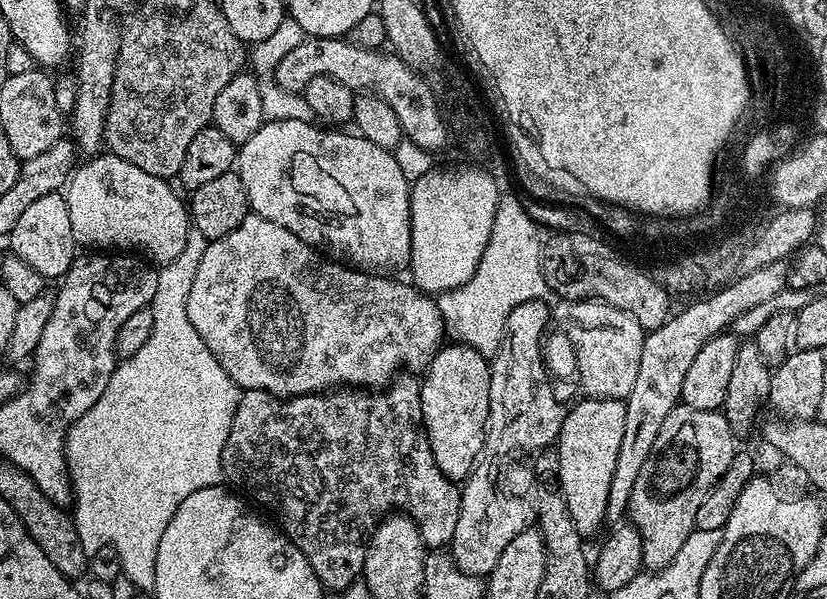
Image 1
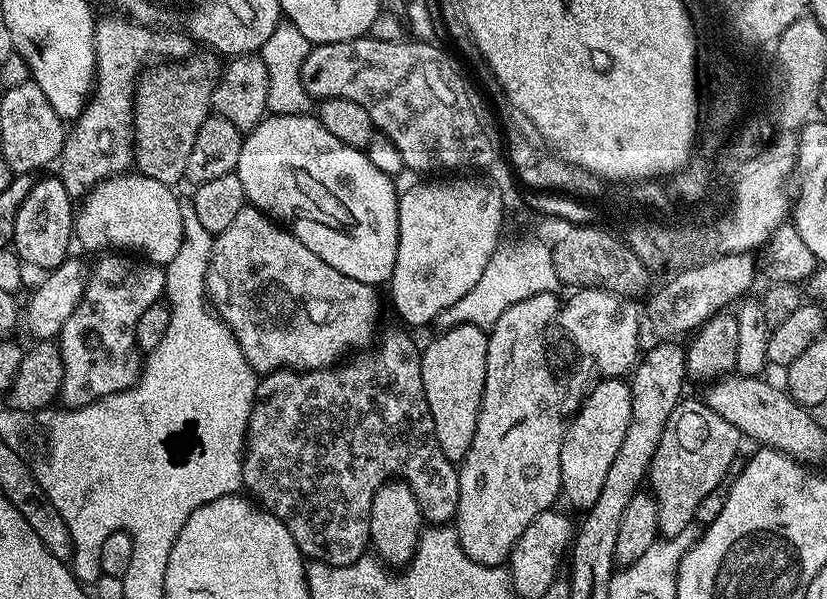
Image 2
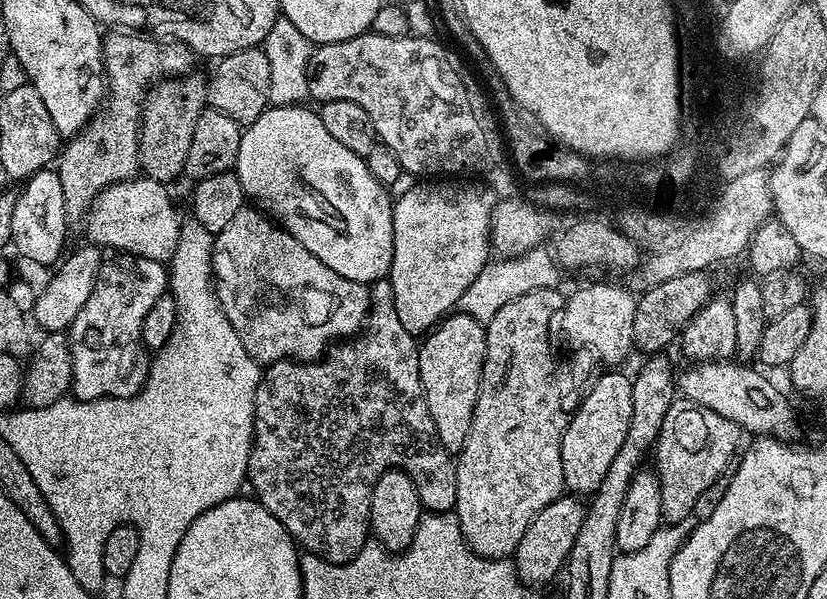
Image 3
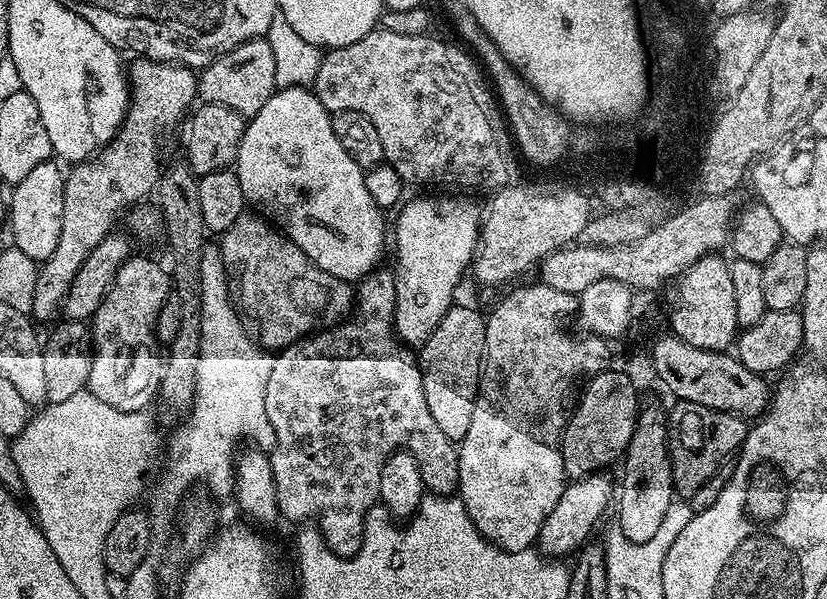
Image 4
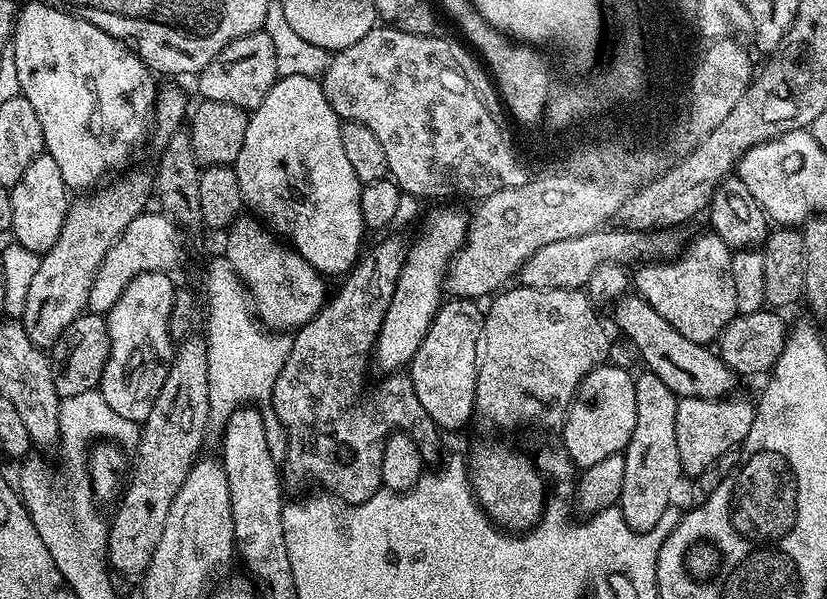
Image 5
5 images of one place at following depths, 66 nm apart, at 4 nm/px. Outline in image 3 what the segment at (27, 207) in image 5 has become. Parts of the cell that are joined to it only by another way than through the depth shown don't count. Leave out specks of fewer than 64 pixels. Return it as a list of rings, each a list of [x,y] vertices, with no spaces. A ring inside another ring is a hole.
[[[56,170],[35,172],[21,188],[24,189],[19,189],[14,206],[12,244],[32,264],[55,265],[65,255],[64,243],[68,240],[70,227],[66,198],[62,198],[60,173]]]

